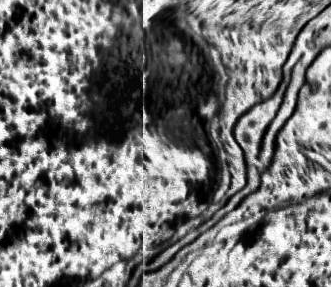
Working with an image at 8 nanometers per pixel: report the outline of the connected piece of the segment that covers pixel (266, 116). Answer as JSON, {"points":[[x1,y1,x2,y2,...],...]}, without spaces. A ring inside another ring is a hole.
{"points":[[282,83,278,87,278,91,274,93,274,97,258,103,254,109,244,113,234,127,234,137,246,157,246,171,248,171,248,183,244,187,246,195,254,193,258,189,258,181,260,181,260,173,262,173,262,167,258,161,260,135,266,131,266,125,270,125,270,121,274,119,274,113,278,113,286,85,288,83]]}

